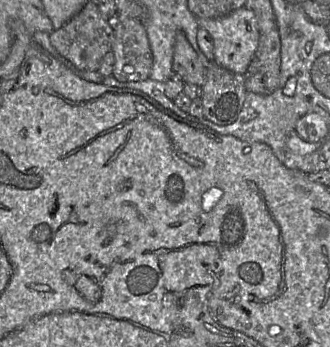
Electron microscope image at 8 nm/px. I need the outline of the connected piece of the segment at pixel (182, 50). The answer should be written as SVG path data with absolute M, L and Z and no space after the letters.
M178 31L175 35L172 69L184 83L202 86L205 82L205 67L199 61L183 31Z

